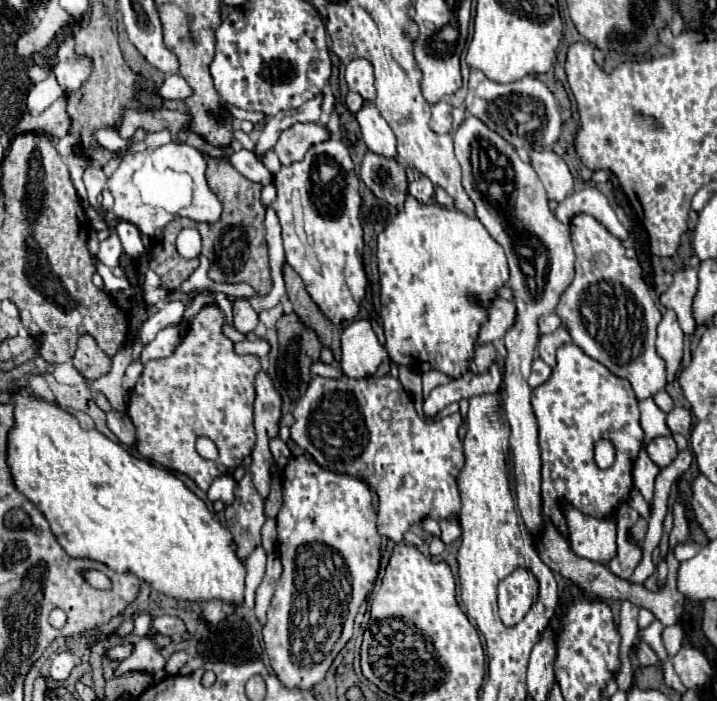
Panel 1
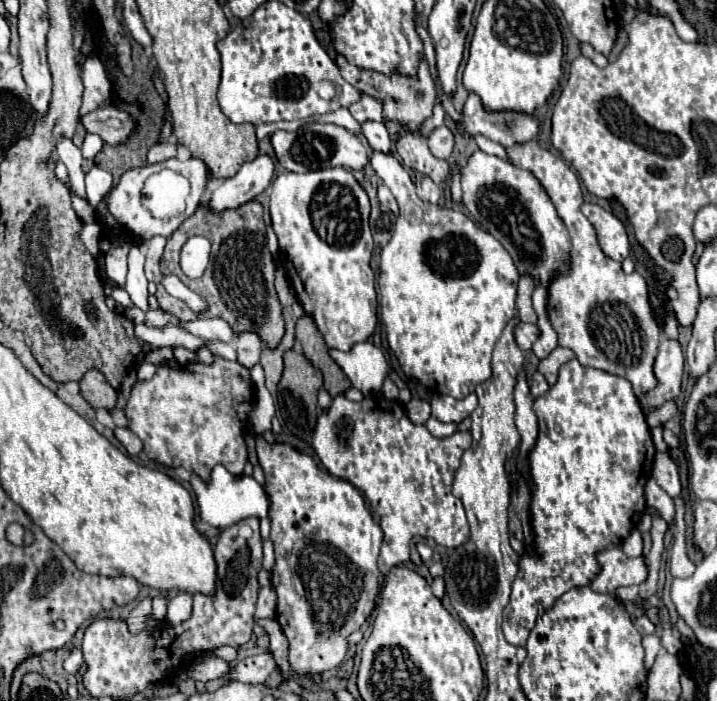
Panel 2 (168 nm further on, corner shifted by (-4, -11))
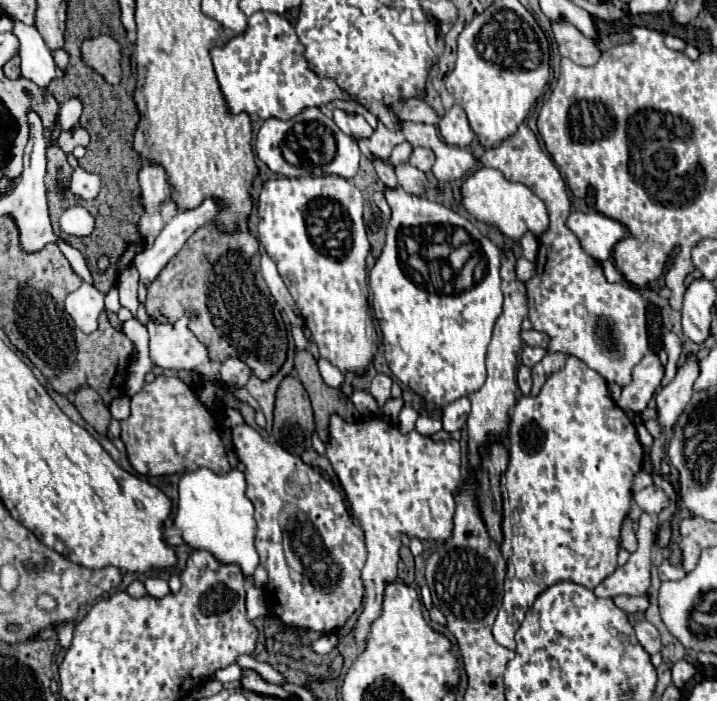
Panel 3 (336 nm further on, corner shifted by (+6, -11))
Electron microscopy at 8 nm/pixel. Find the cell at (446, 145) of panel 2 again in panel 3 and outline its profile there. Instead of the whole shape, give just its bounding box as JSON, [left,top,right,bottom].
[410,146,434,172]

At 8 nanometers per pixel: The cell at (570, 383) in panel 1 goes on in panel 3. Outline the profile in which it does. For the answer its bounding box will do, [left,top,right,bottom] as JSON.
[492,356,644,650]

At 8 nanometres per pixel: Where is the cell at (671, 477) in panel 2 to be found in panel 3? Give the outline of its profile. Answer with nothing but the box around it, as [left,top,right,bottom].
[634,486,670,516]

